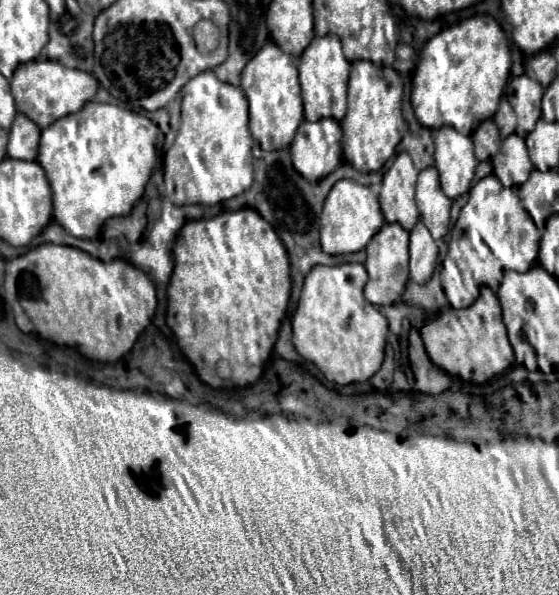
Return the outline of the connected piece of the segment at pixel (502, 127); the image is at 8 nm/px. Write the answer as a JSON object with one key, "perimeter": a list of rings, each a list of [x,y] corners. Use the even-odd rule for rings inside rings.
{"perimeter":[[[503,97],[501,99],[501,105],[499,105],[499,109],[497,109],[497,113],[495,113],[495,117],[493,117],[493,121],[497,123],[497,127],[499,127],[499,133],[501,133],[501,137],[505,139],[505,137],[509,137],[511,133],[515,133],[515,115],[513,115],[513,109],[511,109],[511,105],[507,103],[507,99]]]}

